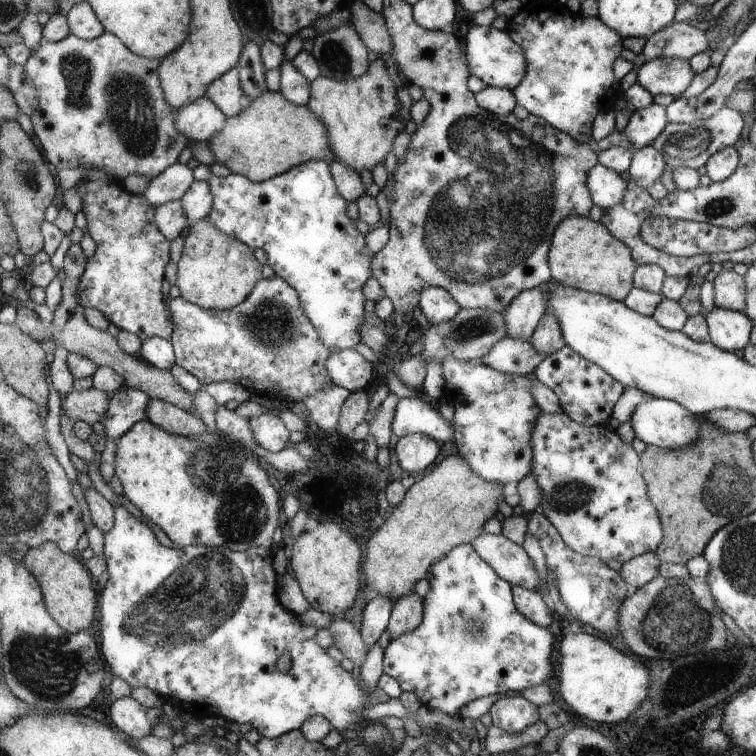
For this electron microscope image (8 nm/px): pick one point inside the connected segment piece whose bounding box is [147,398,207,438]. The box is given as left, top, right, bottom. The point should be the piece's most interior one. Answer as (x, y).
(171, 418)

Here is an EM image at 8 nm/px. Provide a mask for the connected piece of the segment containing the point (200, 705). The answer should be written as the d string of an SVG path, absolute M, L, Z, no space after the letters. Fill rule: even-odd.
M114 505L114 526L110 532L104 533L103 554L107 559L109 578L101 589L100 597L100 646L108 666L112 667L112 676L124 680L132 689L138 687L150 688L169 703L187 711L194 718L205 718L209 716L224 716L237 724L252 724L258 729L261 737L278 738L283 734L291 733L293 730L301 730L304 722L310 717L323 716L336 730L355 730L356 724L366 722L369 719L363 716L363 706L370 706L364 692L356 686L352 680L352 673L346 672L338 661L333 659L327 649L321 647L317 642L317 634L320 629L313 625L301 622L298 614L286 610L278 600L278 574L276 572L256 572L264 566L264 556L256 552L255 547L246 551L231 551L229 548L218 546L203 547L181 546L179 548L168 548L160 544L156 532L147 522L141 522L135 518L123 505ZM283 654L290 657L294 662L294 668L286 672L277 670L277 662Z

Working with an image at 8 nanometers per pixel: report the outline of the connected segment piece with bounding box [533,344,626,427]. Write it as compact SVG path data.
M568 345L562 346L554 354L544 358L533 372L540 382L544 383L558 396L560 406L568 418L575 420L582 426L602 426L614 412L615 405L623 396L626 388L623 383L603 369L596 366L590 359L586 359Z

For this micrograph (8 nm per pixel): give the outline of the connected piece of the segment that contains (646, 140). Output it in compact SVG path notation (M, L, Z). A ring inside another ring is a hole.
M652 102L646 108L635 110L623 130L630 142L630 150L634 153L644 146L650 146L668 123L668 114L664 105Z

